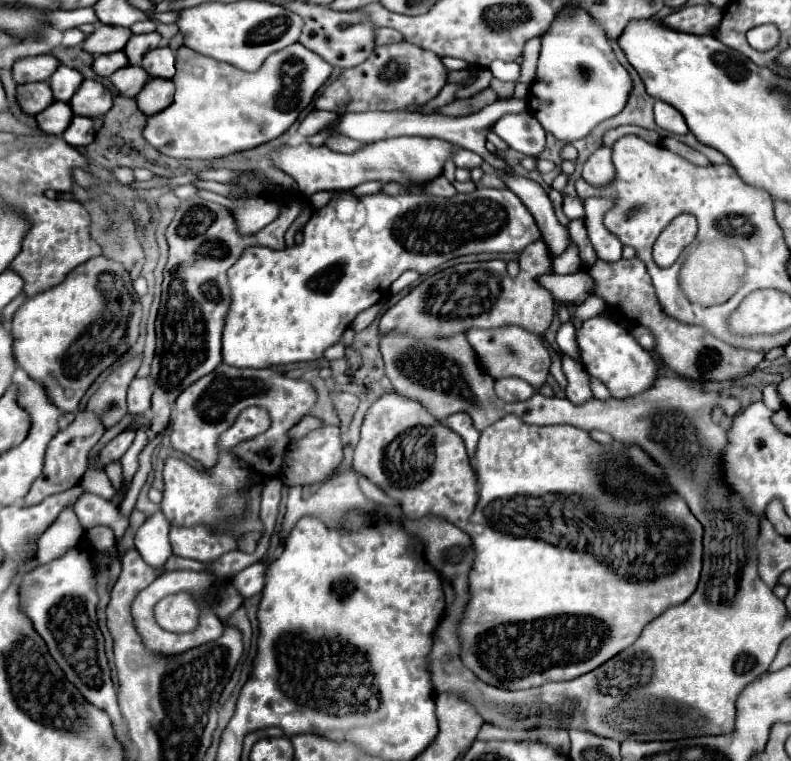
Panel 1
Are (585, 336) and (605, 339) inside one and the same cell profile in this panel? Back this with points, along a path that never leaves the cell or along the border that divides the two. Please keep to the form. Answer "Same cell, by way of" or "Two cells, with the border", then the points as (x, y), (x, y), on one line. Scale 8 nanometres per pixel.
Same cell, by way of (586, 335)

